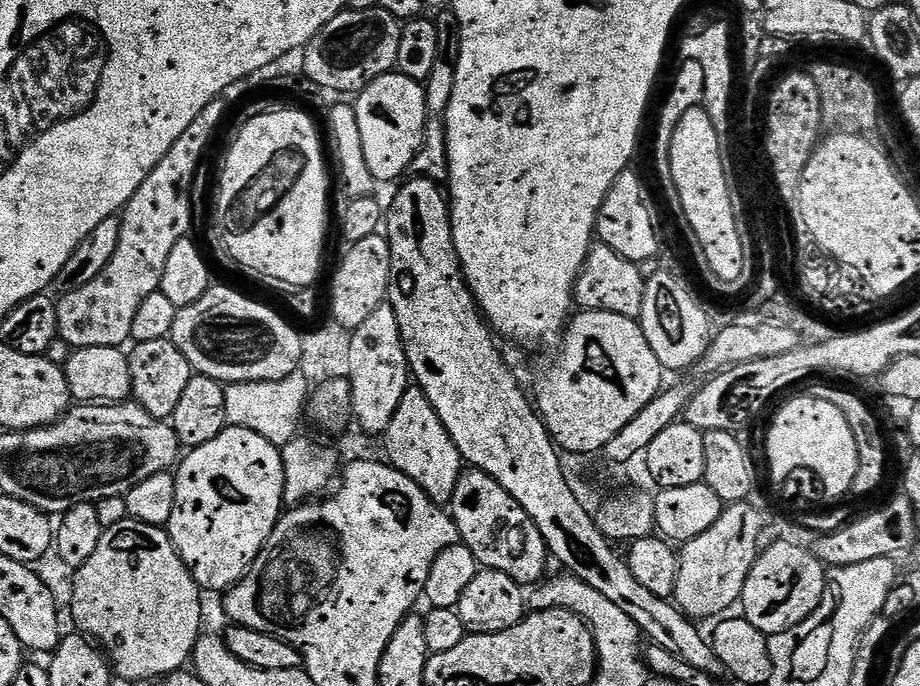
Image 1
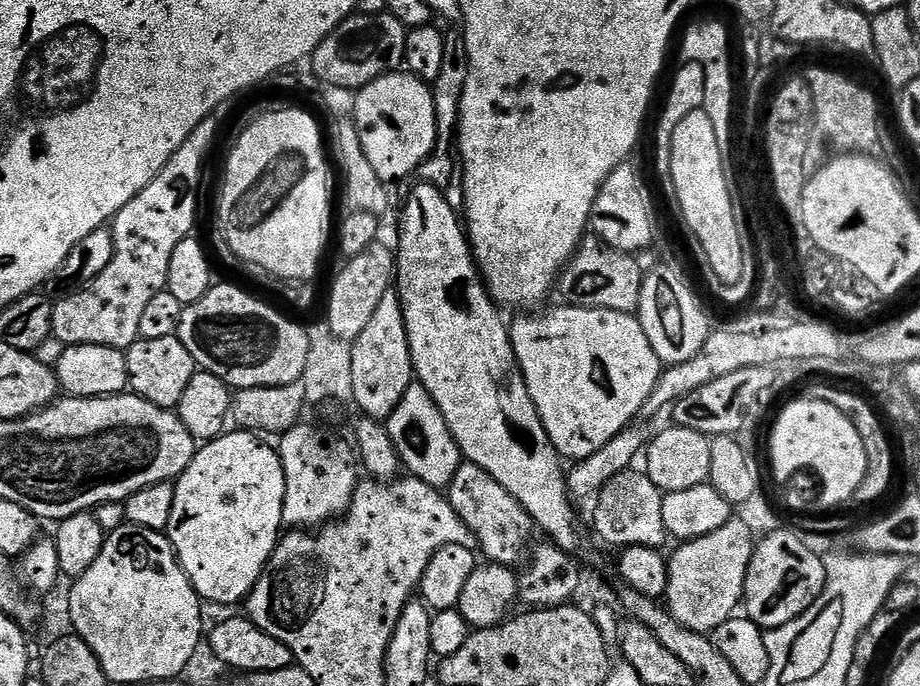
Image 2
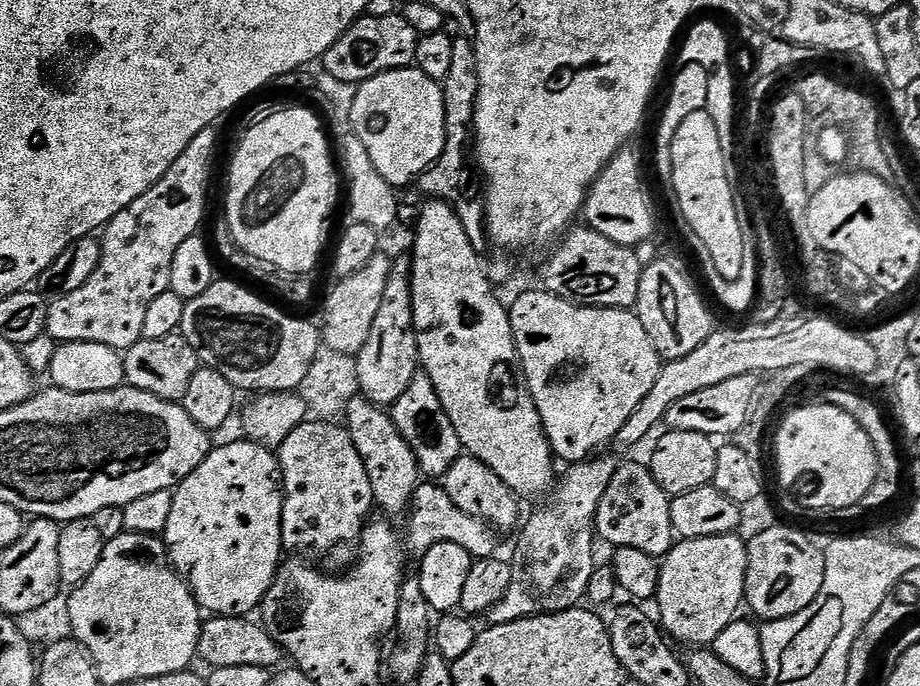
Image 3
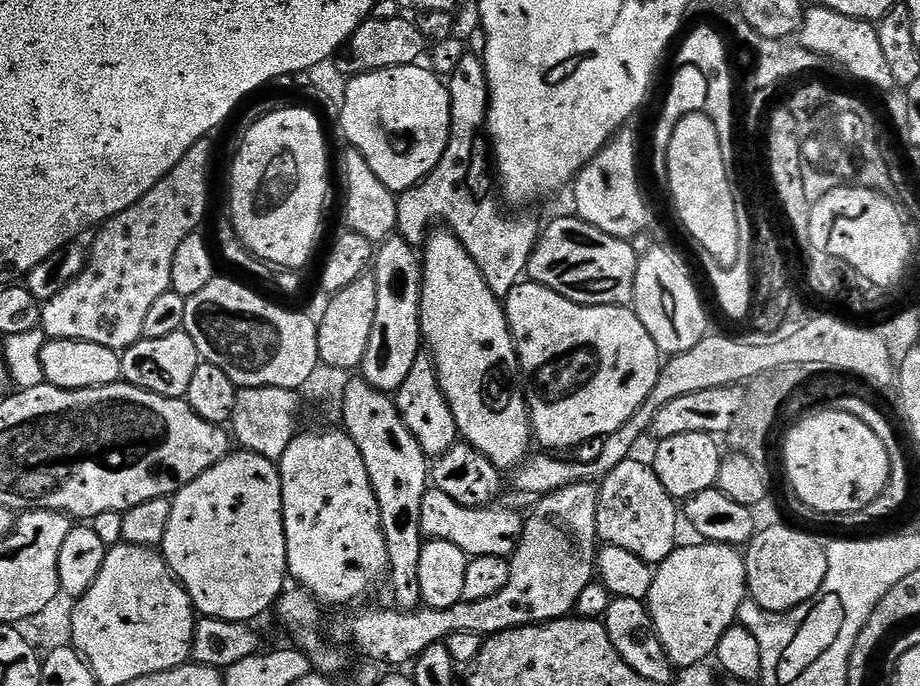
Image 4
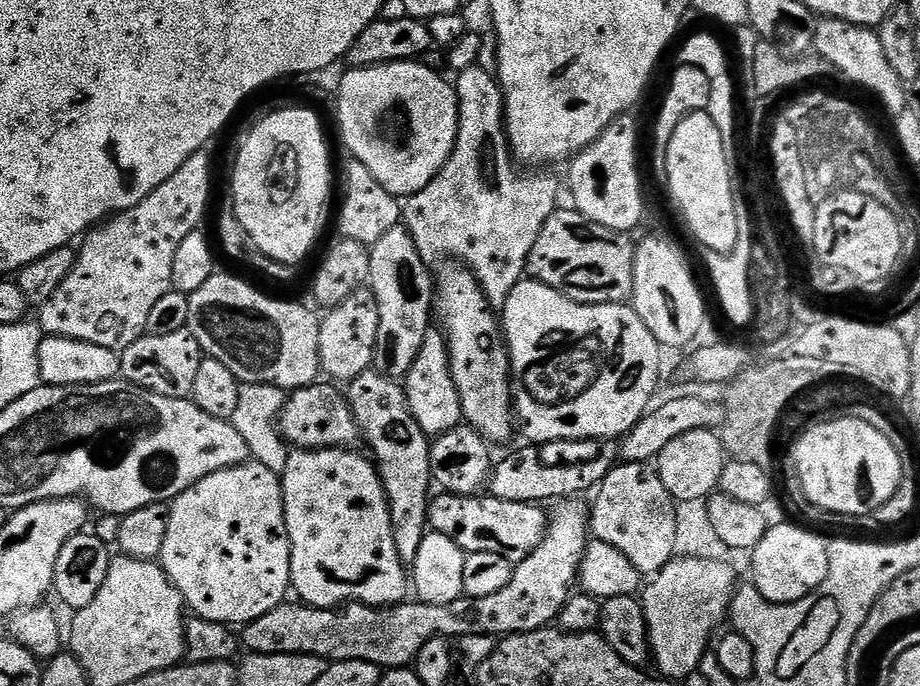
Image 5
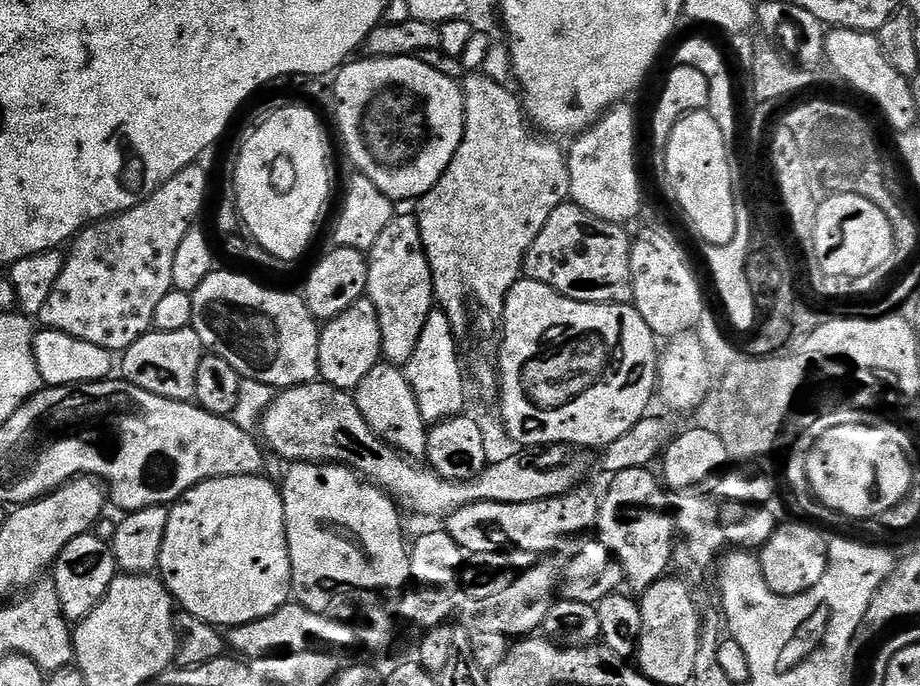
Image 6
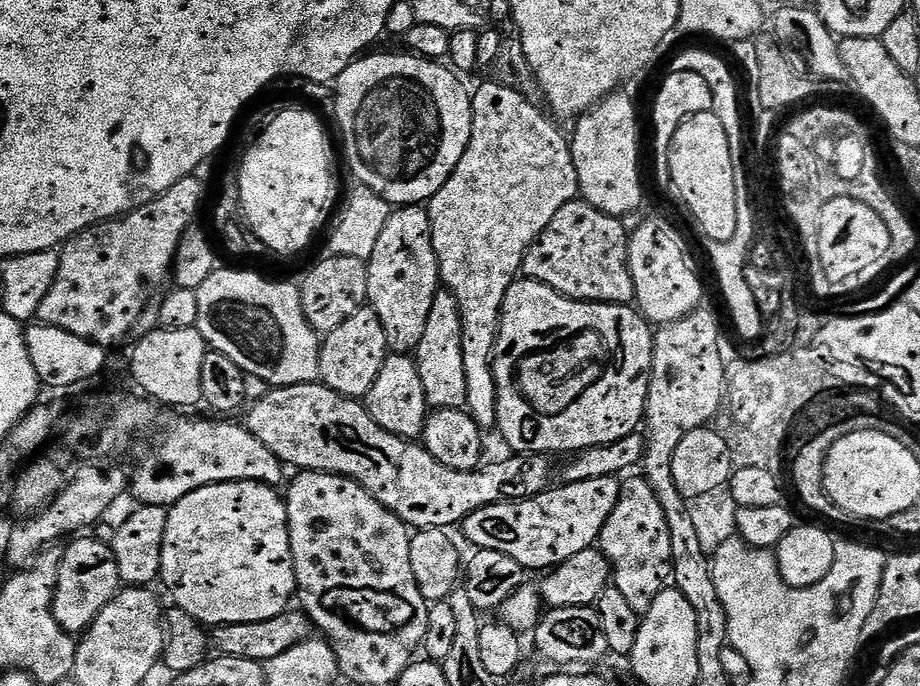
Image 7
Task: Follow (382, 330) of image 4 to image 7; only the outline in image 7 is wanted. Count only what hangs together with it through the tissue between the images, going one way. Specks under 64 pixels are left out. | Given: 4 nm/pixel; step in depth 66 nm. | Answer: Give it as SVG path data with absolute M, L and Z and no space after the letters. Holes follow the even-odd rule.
M400 206L386 222L386 230L378 237L378 246L367 260L368 304L376 311L386 330L386 342L396 354L415 353L422 334L426 331L426 318L430 306L441 291L440 267L434 254L427 211L420 206Z

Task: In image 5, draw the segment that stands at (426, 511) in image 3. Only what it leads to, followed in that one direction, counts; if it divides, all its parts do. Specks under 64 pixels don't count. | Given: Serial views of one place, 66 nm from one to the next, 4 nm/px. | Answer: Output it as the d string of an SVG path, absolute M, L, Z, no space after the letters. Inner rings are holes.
M440 494L428 505L428 523L431 531L441 532L450 537L465 554L470 552L485 552L486 554L502 554L502 558L519 562L527 558L542 542L544 531L548 529L549 513L539 504L523 504L522 502L506 502L491 494L475 496L453 496Z

